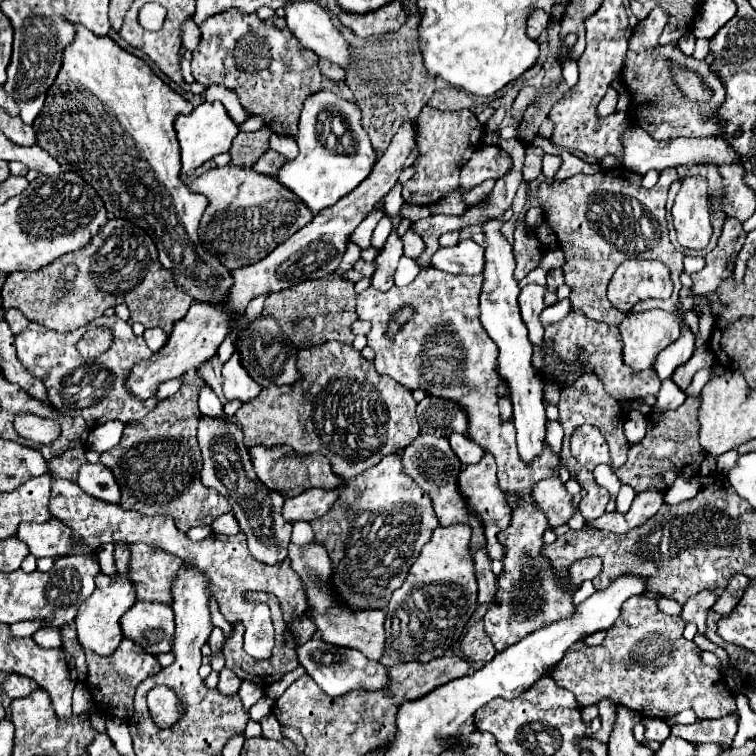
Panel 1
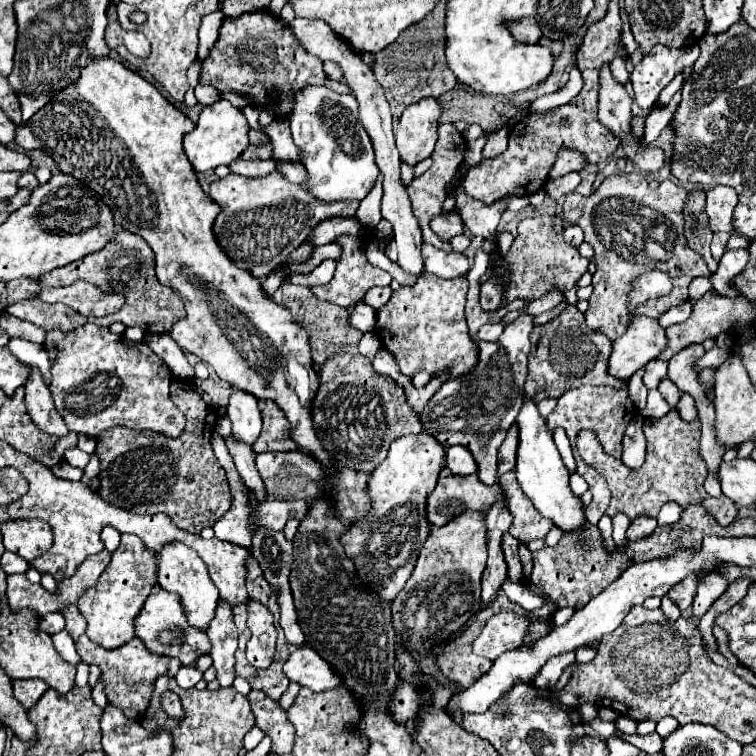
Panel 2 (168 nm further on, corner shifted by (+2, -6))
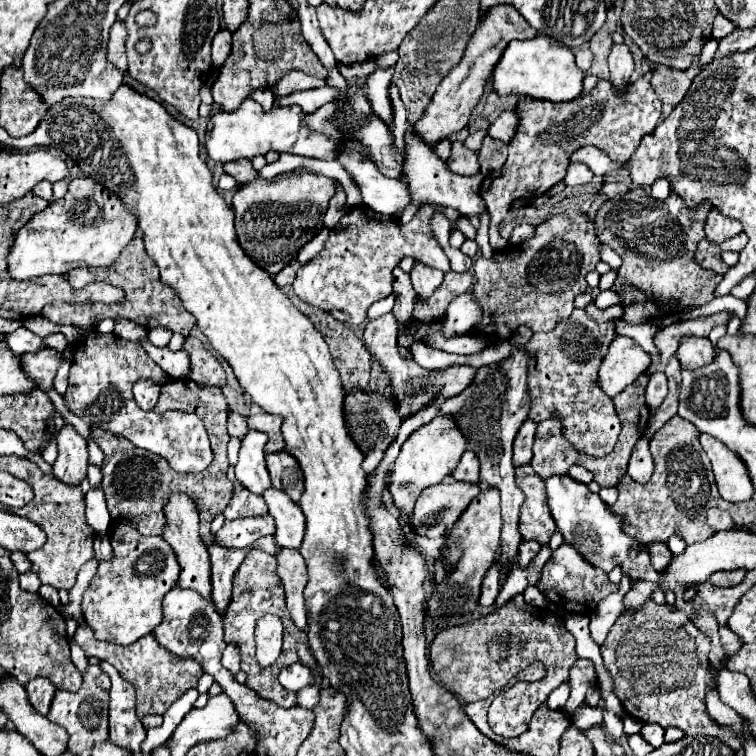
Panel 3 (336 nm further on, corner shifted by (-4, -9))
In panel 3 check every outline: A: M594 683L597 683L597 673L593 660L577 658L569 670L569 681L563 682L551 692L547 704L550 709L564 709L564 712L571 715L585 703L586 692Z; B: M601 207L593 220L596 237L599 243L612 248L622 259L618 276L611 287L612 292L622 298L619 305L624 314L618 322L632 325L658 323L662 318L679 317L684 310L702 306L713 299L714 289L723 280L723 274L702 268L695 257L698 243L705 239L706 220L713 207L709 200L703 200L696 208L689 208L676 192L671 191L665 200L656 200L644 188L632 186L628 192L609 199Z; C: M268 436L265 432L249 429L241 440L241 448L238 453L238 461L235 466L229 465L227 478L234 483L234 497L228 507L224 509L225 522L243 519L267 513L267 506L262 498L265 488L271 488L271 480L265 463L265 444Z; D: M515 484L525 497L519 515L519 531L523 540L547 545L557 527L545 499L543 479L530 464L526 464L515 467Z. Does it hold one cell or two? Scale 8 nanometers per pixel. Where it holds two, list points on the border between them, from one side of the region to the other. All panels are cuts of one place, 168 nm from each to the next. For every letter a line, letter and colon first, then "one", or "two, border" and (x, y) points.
A: two, border (569, 681), (570, 691), (563, 705), (564, 708)
B: one
C: two, border (235, 466), (234, 476), (250, 491), (260, 495)
D: one

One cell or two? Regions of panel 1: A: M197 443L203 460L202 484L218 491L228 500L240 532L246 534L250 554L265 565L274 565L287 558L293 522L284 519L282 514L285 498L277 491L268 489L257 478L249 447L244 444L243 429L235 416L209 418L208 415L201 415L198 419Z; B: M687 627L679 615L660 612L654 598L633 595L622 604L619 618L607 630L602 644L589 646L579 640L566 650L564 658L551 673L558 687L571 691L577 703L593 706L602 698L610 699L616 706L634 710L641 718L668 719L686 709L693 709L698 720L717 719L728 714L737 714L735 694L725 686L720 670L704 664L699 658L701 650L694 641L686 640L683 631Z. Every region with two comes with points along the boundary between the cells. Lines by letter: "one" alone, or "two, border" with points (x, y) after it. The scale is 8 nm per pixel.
A: one
B: one

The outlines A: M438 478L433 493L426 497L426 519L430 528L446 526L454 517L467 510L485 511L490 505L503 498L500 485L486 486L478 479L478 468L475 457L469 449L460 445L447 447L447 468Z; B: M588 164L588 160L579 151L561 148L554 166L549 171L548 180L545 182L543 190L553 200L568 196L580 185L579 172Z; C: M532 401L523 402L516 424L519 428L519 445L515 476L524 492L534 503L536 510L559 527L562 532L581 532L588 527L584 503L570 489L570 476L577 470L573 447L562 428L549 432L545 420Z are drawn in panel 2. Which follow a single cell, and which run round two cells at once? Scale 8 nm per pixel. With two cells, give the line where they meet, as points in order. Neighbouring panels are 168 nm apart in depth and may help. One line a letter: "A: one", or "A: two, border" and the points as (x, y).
A: two, border (447, 472), (457, 475), (476, 474)
B: two, border (578, 172), (567, 172), (548, 180)
C: two, border (552, 433), (552, 439), (557, 448), (558, 456), (571, 473)

